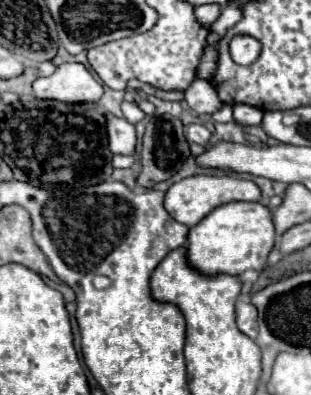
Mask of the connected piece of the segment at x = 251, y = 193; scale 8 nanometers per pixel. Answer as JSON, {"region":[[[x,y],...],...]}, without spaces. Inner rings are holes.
{"region":[[[200,174],[194,177],[186,177],[170,185],[166,193],[164,207],[166,211],[182,225],[194,227],[198,221],[202,221],[212,209],[232,203],[232,201],[260,201],[260,187],[254,181],[232,177],[232,175],[208,175]]]}

